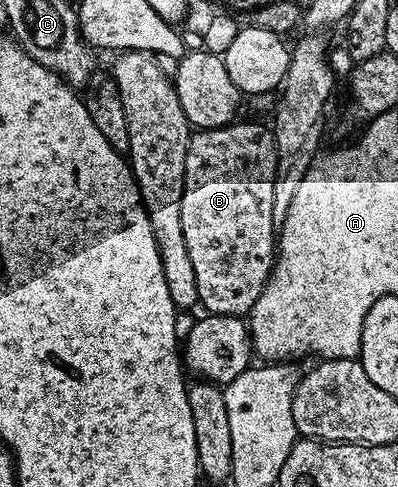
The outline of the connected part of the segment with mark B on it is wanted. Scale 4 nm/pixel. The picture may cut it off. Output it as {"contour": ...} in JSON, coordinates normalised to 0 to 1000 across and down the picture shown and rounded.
{"contour":[[[603,248],[548,265],[510,265],[477,279],[455,419],[460,491],[470,491],[470,524],[480,524],[480,548],[490,548],[503,632],[518,645],[583,651],[616,651],[636,637],[661,589],[676,579],[691,534],[686,419],[696,304],[686,267],[673,255]]]}

